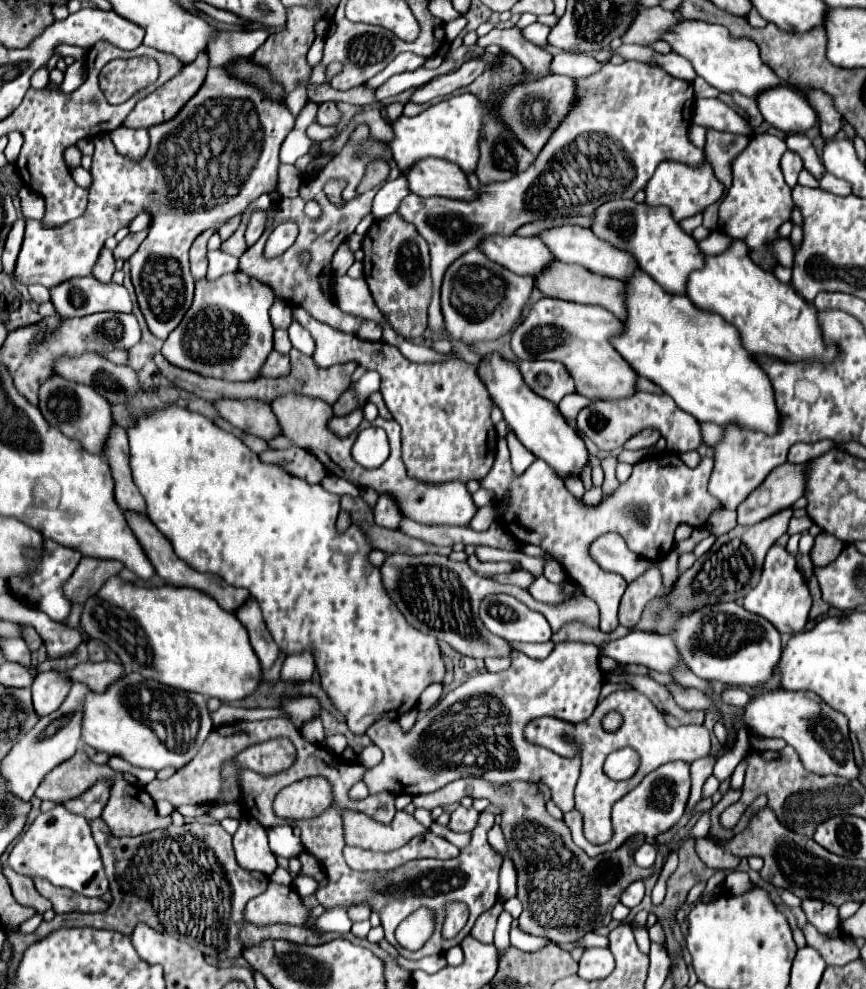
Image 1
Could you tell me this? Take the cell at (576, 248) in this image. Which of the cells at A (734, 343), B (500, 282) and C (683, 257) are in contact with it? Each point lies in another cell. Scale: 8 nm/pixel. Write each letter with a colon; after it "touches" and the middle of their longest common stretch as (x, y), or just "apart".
A: touches (632, 274)
B: apart
C: touches (618, 248)

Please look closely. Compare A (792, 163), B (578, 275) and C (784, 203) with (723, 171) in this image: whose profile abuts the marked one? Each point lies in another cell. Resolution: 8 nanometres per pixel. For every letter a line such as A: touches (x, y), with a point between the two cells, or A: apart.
A: apart
B: apart
C: touches (732, 160)

